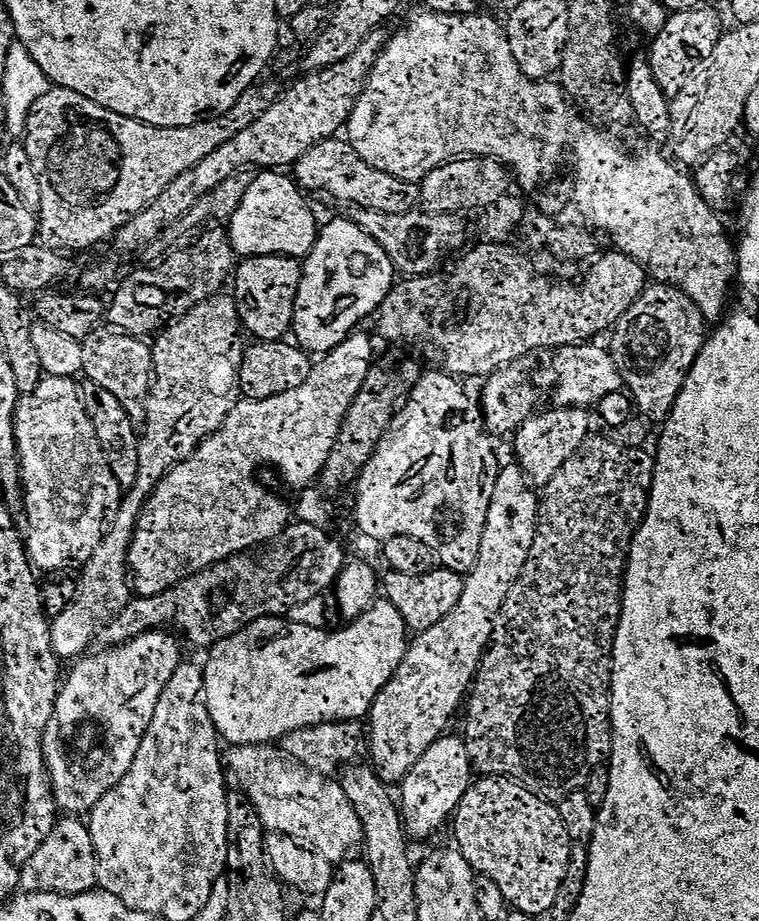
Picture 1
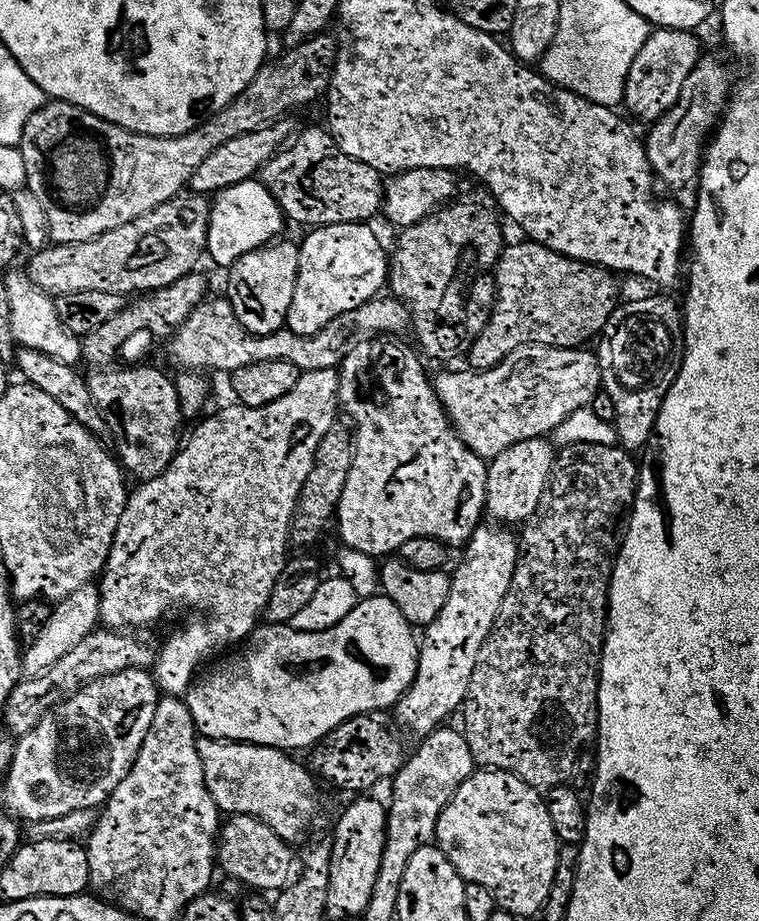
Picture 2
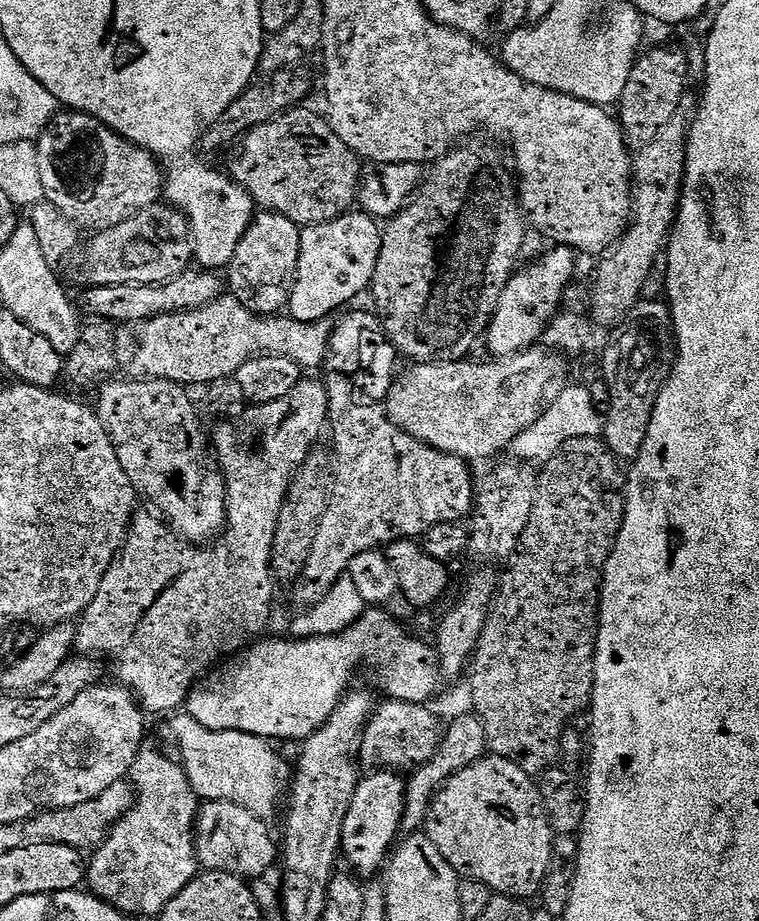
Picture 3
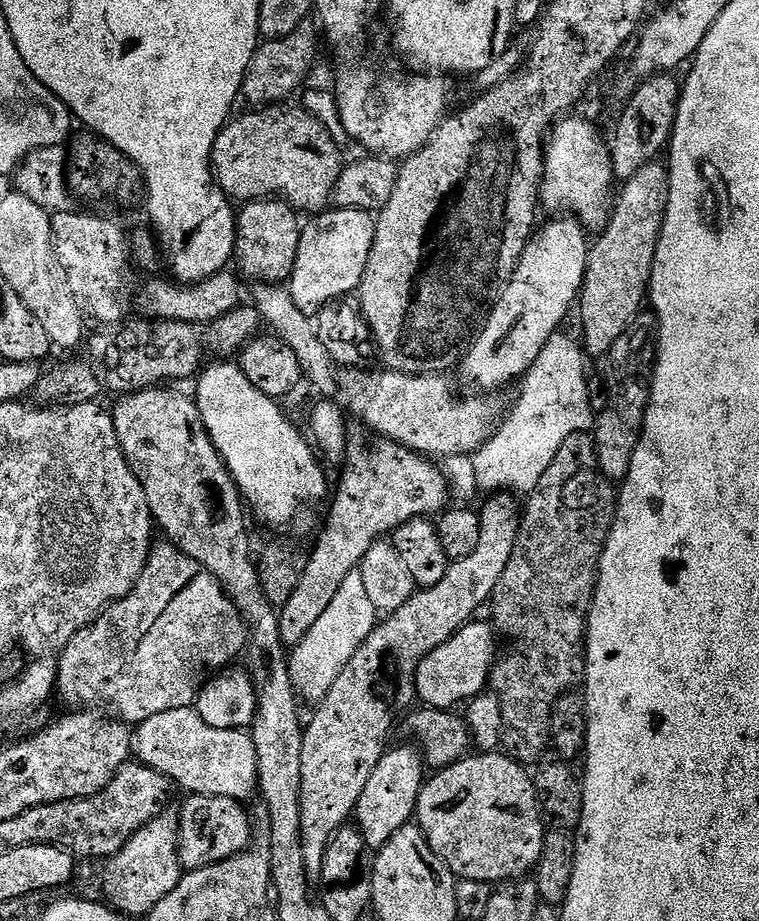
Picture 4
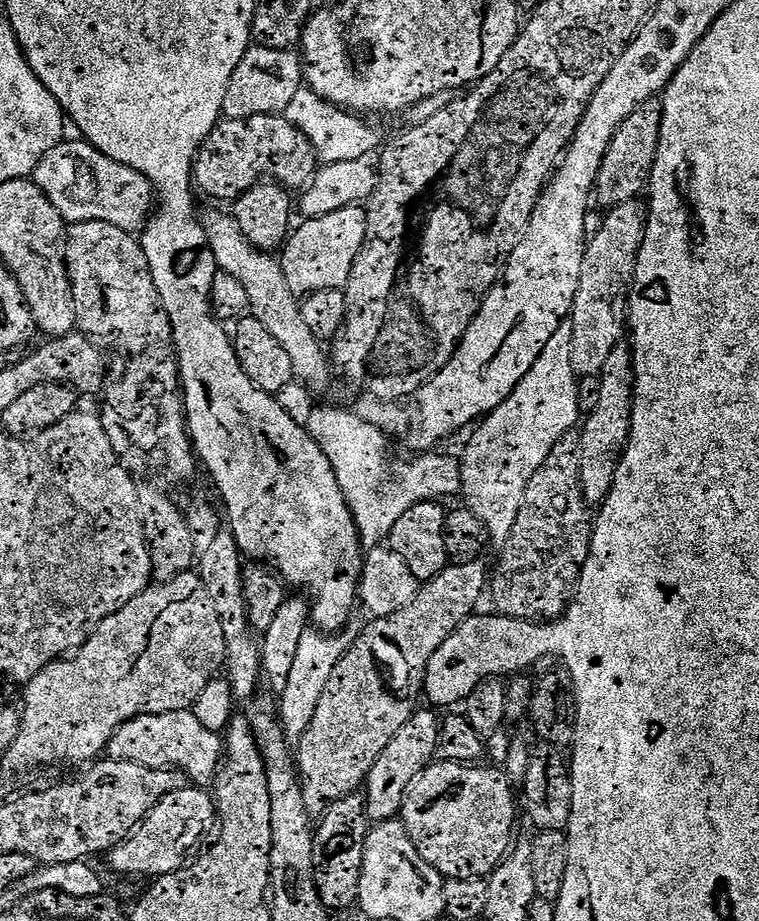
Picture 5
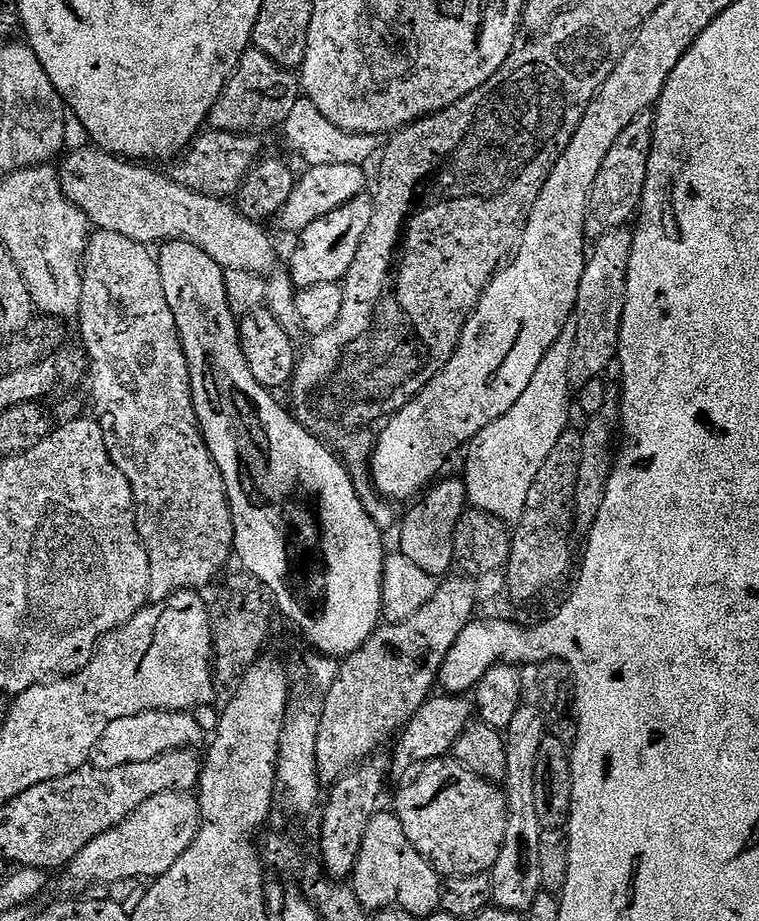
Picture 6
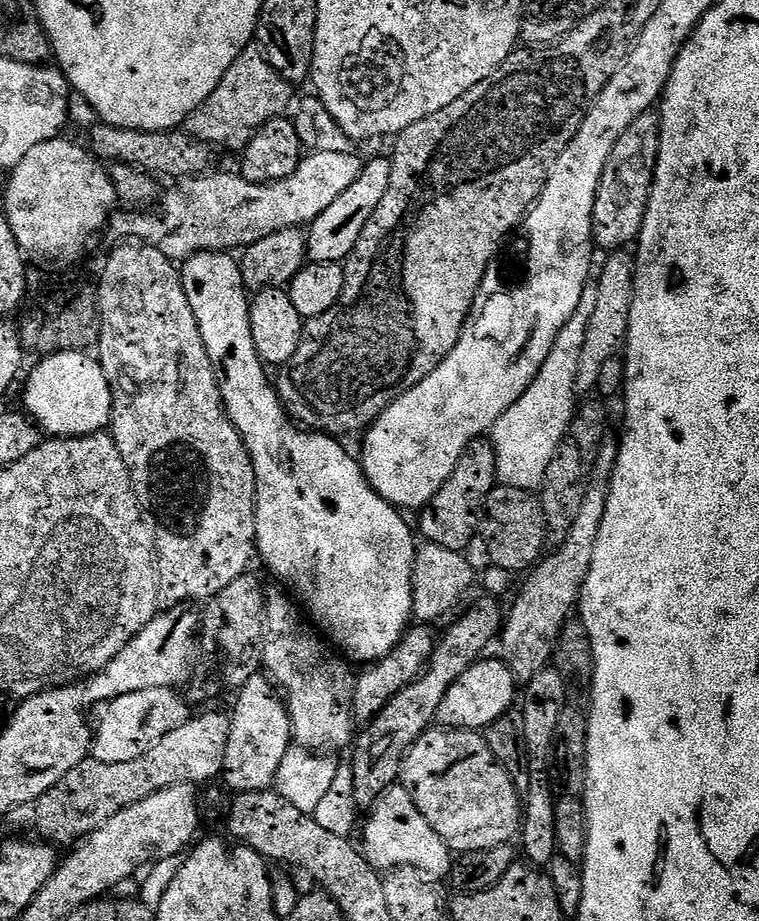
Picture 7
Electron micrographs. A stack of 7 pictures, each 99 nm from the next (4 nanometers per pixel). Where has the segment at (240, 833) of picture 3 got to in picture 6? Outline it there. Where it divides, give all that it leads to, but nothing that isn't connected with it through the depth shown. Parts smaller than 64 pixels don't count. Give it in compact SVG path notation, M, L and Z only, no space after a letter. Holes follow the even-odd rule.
M163 792L154 794L154 798L147 800L134 814L130 814L116 828L111 828L106 834L98 834L86 850L78 853L72 861L66 865L66 873L76 884L84 886L120 884L123 880L140 880L143 876L155 878L166 874L182 854L194 842L194 838L200 833L200 801L195 795L186 792Z

